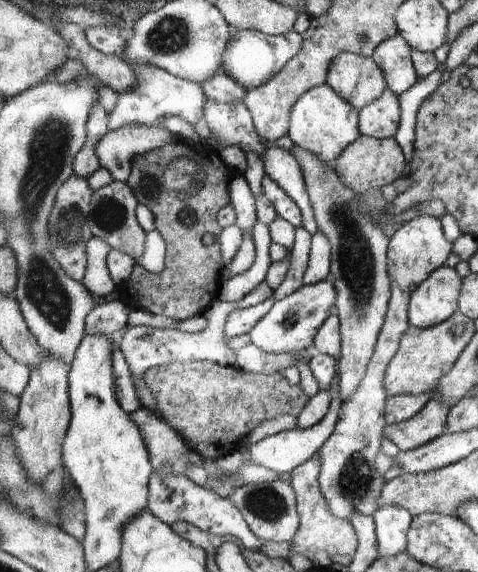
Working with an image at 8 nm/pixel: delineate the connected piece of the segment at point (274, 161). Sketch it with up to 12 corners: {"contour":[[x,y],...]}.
{"contour":[[267,149],[264,170],[302,210],[305,230],[320,228],[303,176],[291,151]]}

